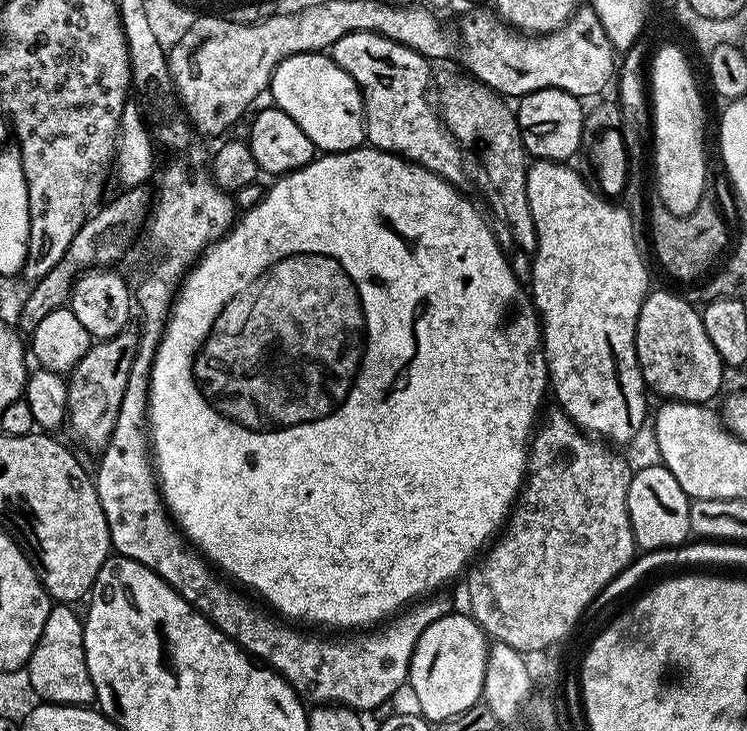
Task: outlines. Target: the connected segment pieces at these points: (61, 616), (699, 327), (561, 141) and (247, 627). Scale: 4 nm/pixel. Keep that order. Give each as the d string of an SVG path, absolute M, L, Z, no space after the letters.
M64 602L53 603L46 618L46 626L42 626L42 638L38 638L26 670L41 701L50 704L88 706L95 701L96 691L90 678L90 670L86 666L84 621L79 615L76 617L76 612L72 608L75 607Z
M652 290L649 291L647 296L644 297L644 301L640 307L640 313L636 319L636 357L640 363L640 372L644 376L645 385L647 385L651 391L653 388L653 390L656 391L658 395L664 396L660 398L667 398L672 402L687 402L697 406L703 405L703 400L710 399L711 396L714 395L715 392L718 391L719 388L724 384L724 372L726 373L726 366L720 360L718 350L714 350L714 342L710 342L710 338L706 334L701 313L697 311L697 309L695 312L695 310L692 309L691 306L688 305L682 297L675 296L675 294L672 292L656 292L656 290Z
M543 88L527 92L519 97L515 105L516 121L520 123L521 133L524 135L524 150L529 157L541 158L544 160L558 160L561 162L571 161L571 156L580 148L580 139L586 136L584 130L585 109L580 109L581 101L569 92L562 91L561 88Z
M136 382L128 383L122 406L113 424L112 437L106 450L99 457L100 469L94 472L96 493L108 519L113 549L119 555L129 556L131 560L138 561L151 572L156 572L186 603L203 610L208 619L216 625L216 629L231 636L249 656L265 656L269 660L265 661L279 672L301 697L309 696L310 699L316 700L312 702L337 702L353 710L365 710L364 708L378 707L390 699L400 687L405 687L412 655L418 646L418 638L422 638L422 630L426 630L426 626L449 615L450 608L447 602L416 602L407 610L381 623L372 630L377 632L372 632L369 636L352 634L348 640L337 639L329 648L300 648L304 640L301 633L279 624L284 623L279 619L271 620L246 597L239 596L232 588L227 588L208 569L208 560L195 547L188 548L186 540L176 540L176 533L180 528L172 532L174 528L168 528L168 524L164 524L164 517L170 512L164 506L165 501L158 491L158 480L154 475L153 465L149 457L148 460L144 457L146 405L149 400L149 393L146 390L144 393L142 385Z

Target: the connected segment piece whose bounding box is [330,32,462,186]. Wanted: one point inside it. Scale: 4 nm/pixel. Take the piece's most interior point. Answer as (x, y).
(393, 79)

